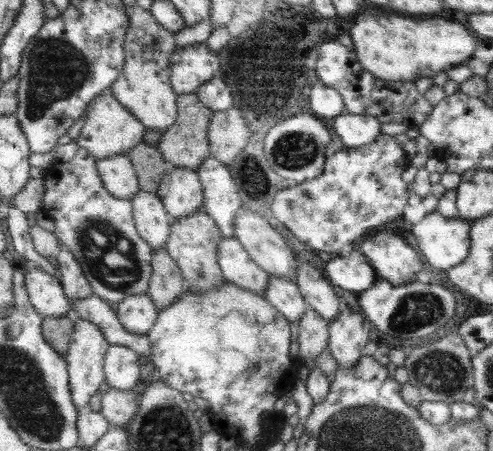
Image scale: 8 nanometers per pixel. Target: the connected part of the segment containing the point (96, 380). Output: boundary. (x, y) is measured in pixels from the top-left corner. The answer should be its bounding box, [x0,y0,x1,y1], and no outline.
[65,318,111,411]

